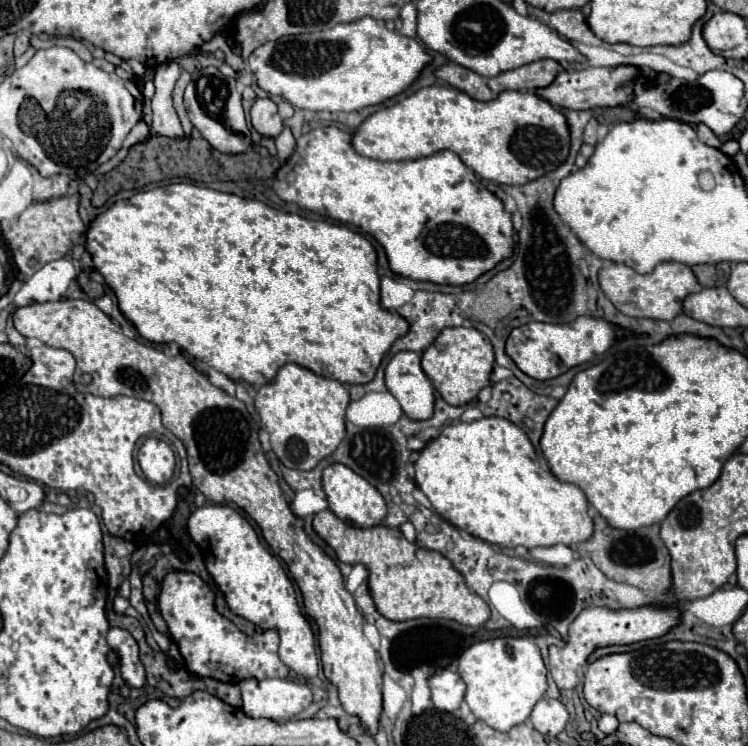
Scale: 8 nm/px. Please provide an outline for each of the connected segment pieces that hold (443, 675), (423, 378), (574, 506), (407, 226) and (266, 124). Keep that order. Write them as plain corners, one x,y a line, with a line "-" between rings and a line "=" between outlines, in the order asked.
443,669
437,675
429,679
431,687
431,697
437,709
441,711
455,711
459,709
463,697
465,697
465,683
459,673
=
415,351
397,353
385,367
385,385
407,417
429,419
433,415
435,393
419,361
421,355
=
481,417
471,423
453,421
453,425
443,427
443,433
431,439
415,461
415,485
425,493
441,519
491,545
533,549
563,543
575,547
593,535
585,493
577,485
557,481
549,471
541,471
527,433
501,417
=
319,127
297,139
293,155
273,179
273,191
283,201
297,203
341,223
351,223
369,233
383,245
391,271
407,279
467,285
513,253
511,215
453,151
439,151
411,161
375,161
351,147
351,133
337,127
=
265,97
265,99
255,99
251,107
251,123
257,133
263,137
277,137
283,129
283,119
277,113
277,105

